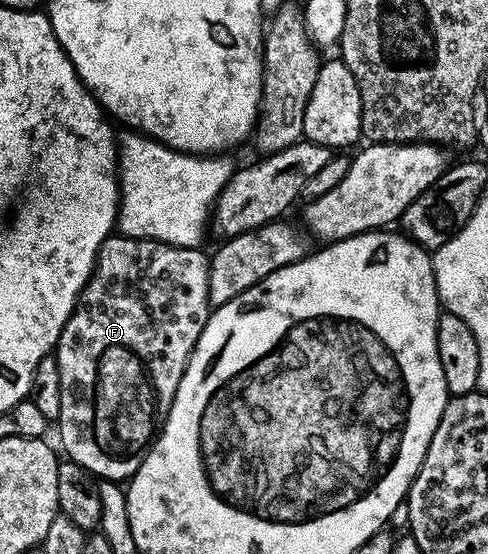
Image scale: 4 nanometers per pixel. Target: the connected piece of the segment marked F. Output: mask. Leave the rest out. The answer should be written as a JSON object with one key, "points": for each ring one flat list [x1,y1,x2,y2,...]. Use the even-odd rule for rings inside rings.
{"points":[[111,236,97,253,97,262,93,265,93,275,89,278,79,297,73,315,67,320,63,332,55,347,55,357,59,364,59,416,55,430,61,433,60,449,65,449,64,457,70,462,79,464,84,470,101,480,118,484,132,478,133,473,143,464,145,454,164,426,171,404,175,400,175,392,179,388,179,380,183,380,183,372,189,363,191,352,207,324,211,307,209,304,209,259,204,249,191,246,172,246,166,242,156,242,150,238,126,238]]}

